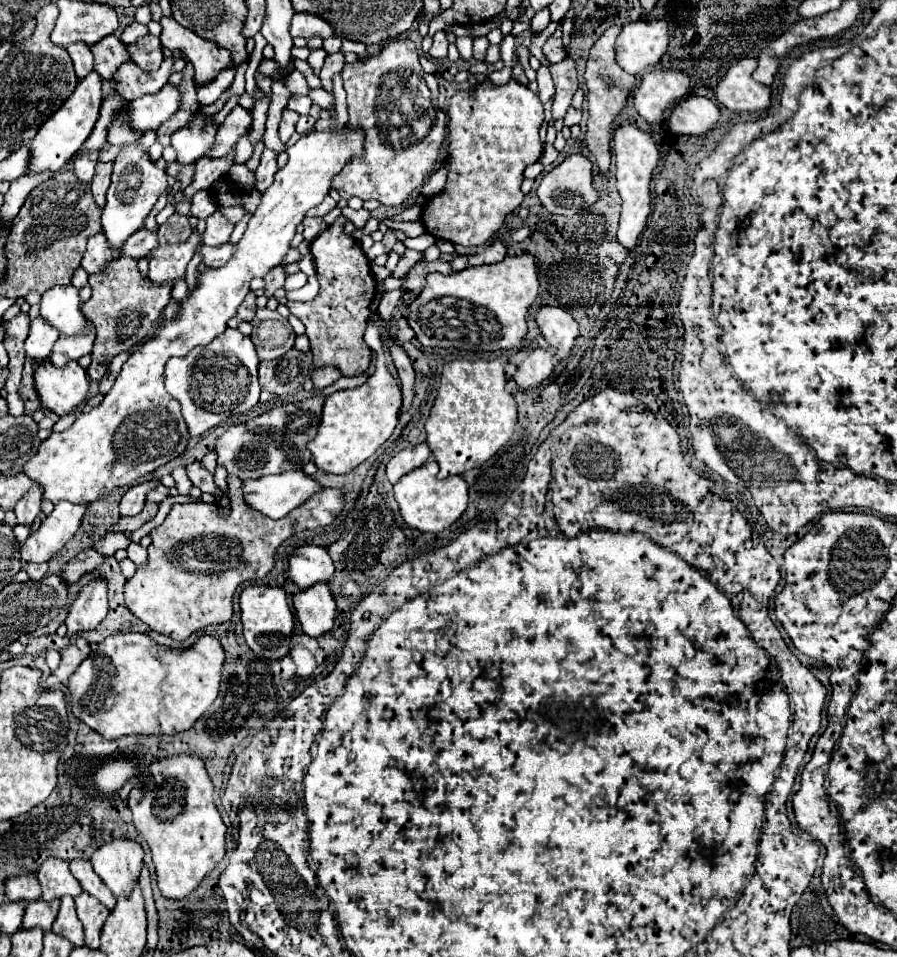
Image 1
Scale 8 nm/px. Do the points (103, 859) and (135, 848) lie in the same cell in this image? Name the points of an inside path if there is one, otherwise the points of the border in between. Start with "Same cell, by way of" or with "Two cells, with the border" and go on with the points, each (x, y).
Same cell, by way of (119, 855)

